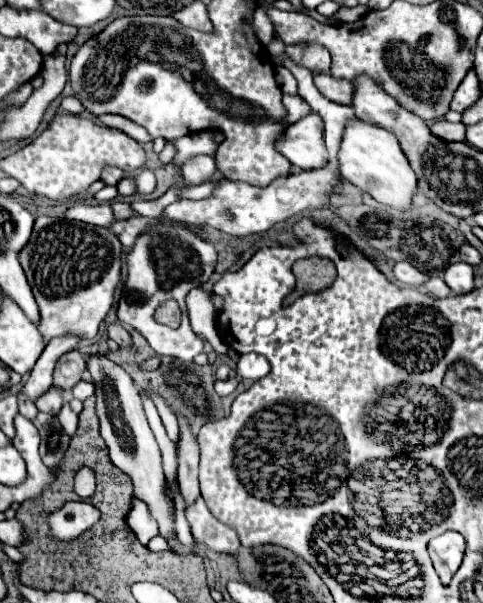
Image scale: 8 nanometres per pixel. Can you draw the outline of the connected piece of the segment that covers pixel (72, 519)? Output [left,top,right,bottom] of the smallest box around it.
[46,501,100,540]

